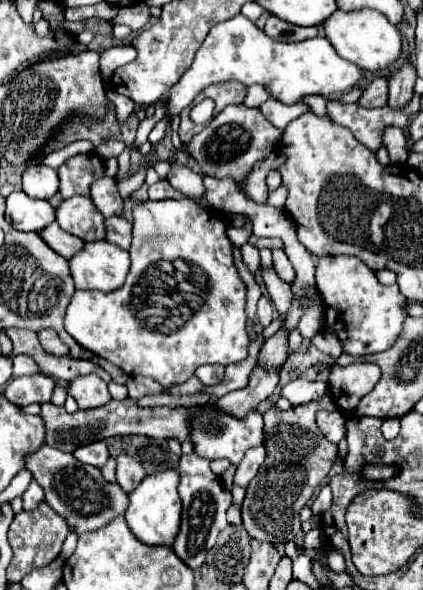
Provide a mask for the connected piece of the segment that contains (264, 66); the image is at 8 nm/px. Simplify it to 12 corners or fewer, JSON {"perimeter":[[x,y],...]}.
{"perimeter":[[252,20],[216,24],[168,92],[166,136],[206,88],[260,84],[284,104],[338,96],[362,70],[326,38],[276,42]]}

